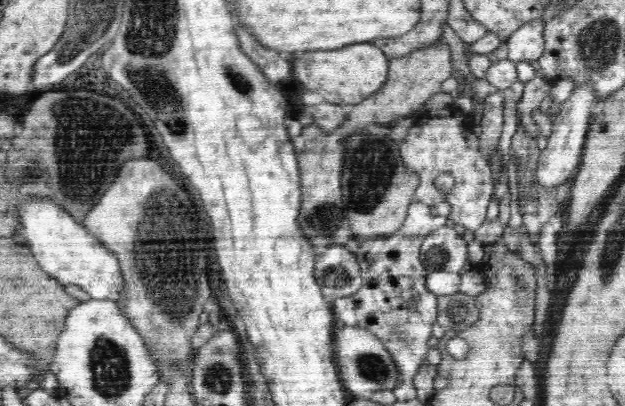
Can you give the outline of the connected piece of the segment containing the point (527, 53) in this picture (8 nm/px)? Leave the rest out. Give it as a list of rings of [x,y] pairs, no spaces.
[[[540,18],[527,21],[509,35],[508,58],[516,64],[519,61],[538,60],[544,52],[544,23]]]

